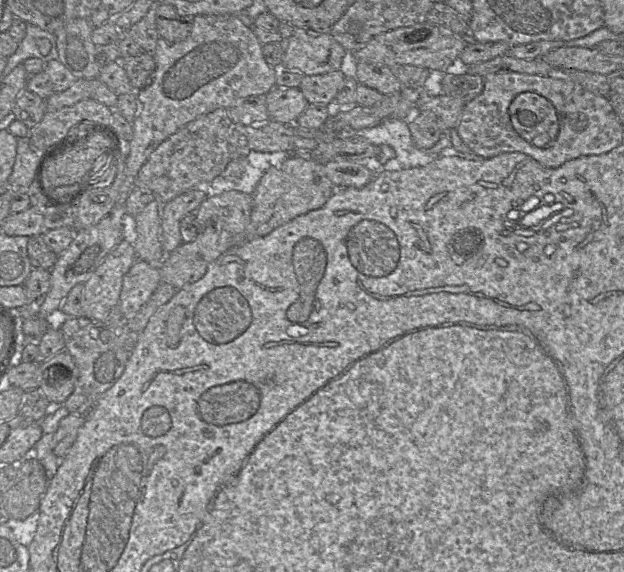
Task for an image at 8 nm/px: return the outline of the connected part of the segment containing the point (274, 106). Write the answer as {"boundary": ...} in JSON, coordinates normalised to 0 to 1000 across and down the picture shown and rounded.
{"boundary":[[[439,152],[425,168],[431,206],[457,219],[471,219],[495,184],[479,154]]]}

